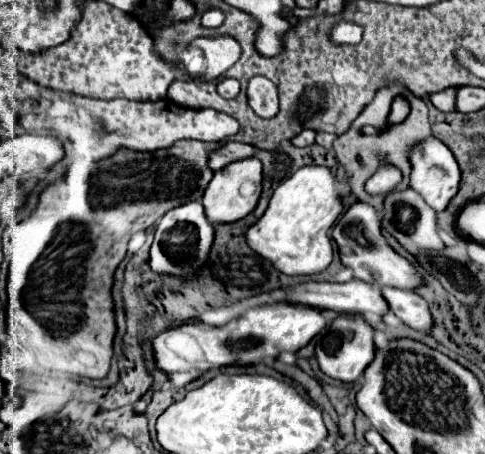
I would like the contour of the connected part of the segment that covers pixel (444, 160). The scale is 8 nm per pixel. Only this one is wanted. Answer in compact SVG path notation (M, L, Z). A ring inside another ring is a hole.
M430 136L428 140L420 140L420 144L416 148L408 150L408 160L412 164L412 172L410 172L410 188L416 190L424 202L434 208L436 212L442 212L450 198L458 192L458 182L460 182L460 168L456 158L452 156L452 152L434 136Z

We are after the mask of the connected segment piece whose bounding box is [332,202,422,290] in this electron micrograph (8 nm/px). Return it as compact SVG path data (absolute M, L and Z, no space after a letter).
M354 202L348 210L340 216L340 222L332 228L332 238L338 244L338 254L344 266L354 270L354 276L368 284L378 286L392 286L392 288L404 288L414 290L422 284L422 278L418 276L416 268L402 256L398 256L386 242L382 228L378 226L376 210L366 202Z

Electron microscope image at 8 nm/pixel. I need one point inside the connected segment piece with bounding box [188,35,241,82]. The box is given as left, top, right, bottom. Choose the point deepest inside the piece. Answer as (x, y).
(222, 52)

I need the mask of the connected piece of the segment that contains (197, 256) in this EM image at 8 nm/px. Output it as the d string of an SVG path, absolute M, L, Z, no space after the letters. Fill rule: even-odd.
M198 200L182 204L166 212L154 230L154 244L150 248L150 266L160 274L174 276L194 276L208 258L210 246L214 242L214 228L204 216L204 208Z

